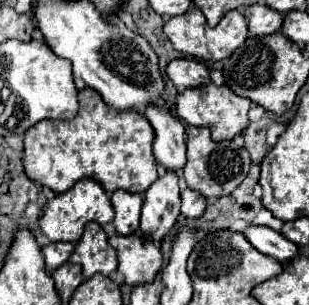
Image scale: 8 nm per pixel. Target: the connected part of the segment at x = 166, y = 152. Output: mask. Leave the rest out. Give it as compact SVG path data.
M161 103L147 105L145 117L155 129L155 143L153 153L157 157L157 163L165 169L179 171L183 169L187 157L185 157L185 129L183 123Z

